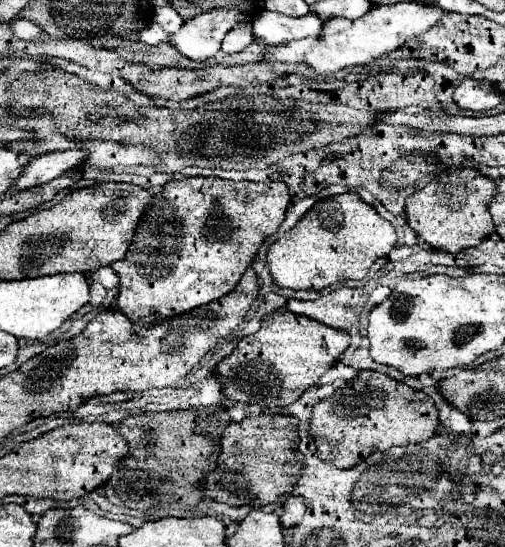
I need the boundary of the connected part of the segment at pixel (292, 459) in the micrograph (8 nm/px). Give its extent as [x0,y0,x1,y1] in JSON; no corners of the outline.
[204,415,302,507]

